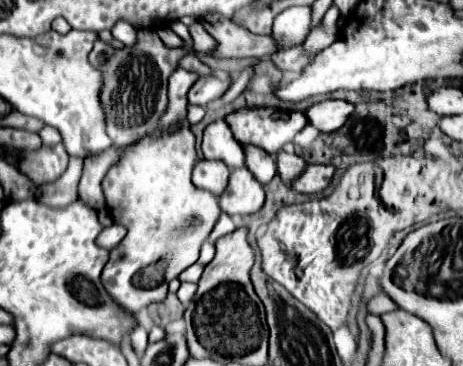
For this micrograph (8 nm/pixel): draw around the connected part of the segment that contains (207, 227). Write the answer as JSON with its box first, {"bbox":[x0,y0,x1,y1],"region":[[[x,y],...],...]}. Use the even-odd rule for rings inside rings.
{"bbox":[102,67,220,315],"region":[[[182,67],[170,75],[170,103],[156,131],[148,133],[140,143],[130,145],[118,165],[114,165],[102,181],[106,205],[110,207],[114,221],[128,229],[128,235],[120,245],[110,251],[110,261],[102,271],[102,285],[116,305],[130,315],[136,315],[154,301],[166,299],[170,265],[174,265],[172,277],[178,277],[180,271],[196,263],[200,247],[220,215],[218,199],[208,191],[196,189],[190,181],[198,155],[194,133],[186,121],[186,93],[196,79],[196,73]],[[176,121],[182,121],[182,129],[164,135],[162,129]]]}

